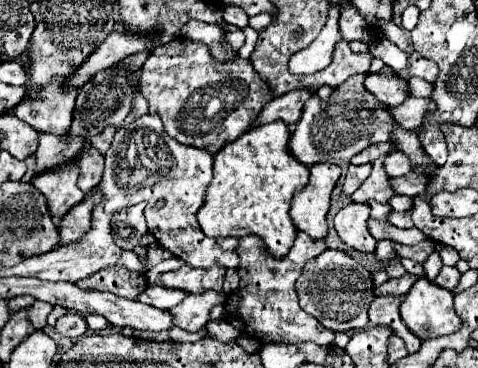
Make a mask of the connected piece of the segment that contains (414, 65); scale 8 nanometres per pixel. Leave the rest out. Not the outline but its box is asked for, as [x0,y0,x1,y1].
[407,52,439,82]

